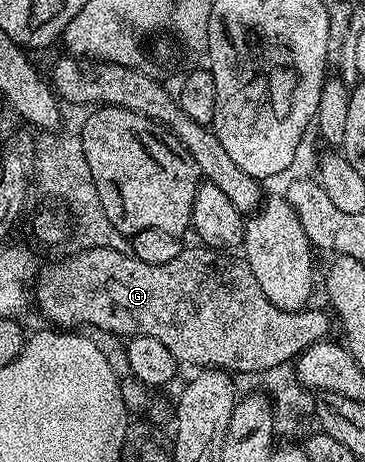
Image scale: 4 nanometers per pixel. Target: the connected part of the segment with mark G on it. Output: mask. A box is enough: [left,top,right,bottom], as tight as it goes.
[33,244,332,376]

